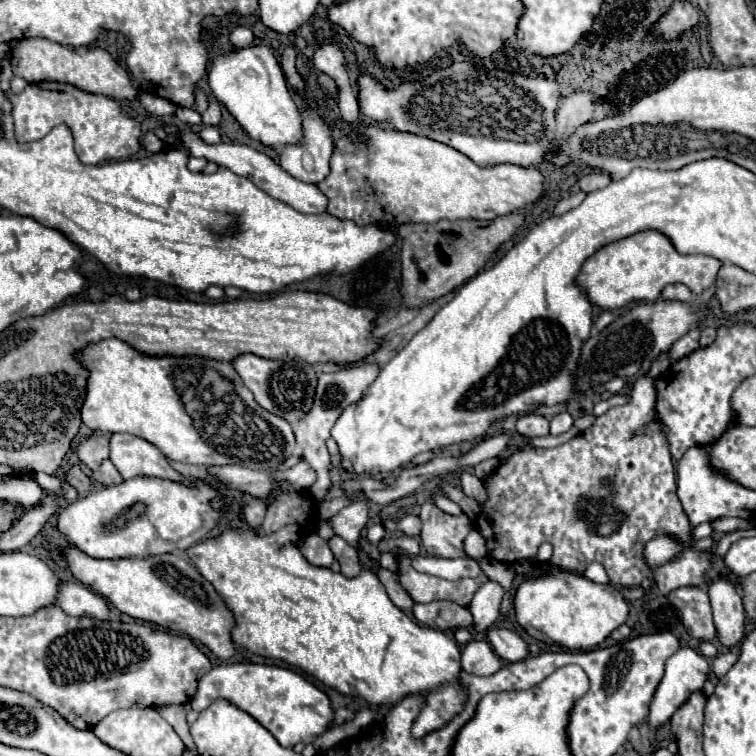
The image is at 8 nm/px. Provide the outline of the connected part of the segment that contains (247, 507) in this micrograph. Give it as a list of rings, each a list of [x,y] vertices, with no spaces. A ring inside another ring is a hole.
[[[250,499],[242,503],[242,515],[252,529],[258,529],[262,525],[264,513],[266,513],[266,503],[262,499]]]

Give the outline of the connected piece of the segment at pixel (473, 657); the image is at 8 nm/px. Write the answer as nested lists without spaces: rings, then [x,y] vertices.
[[[470,641],[462,649],[462,669],[472,675],[492,675],[502,667],[500,657],[488,641]]]

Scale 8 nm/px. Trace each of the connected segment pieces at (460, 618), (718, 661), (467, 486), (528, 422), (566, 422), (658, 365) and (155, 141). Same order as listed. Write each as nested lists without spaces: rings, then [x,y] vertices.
[[[432,601],[432,603],[418,603],[414,605],[414,617],[432,629],[452,631],[460,627],[472,627],[472,613],[466,607],[460,607],[452,601]]]
[[[724,651],[724,653],[720,653],[716,659],[714,659],[714,663],[712,663],[712,671],[716,673],[716,677],[720,679],[734,663],[736,663],[736,659],[738,659],[738,655],[736,653],[732,653],[732,651]]]
[[[464,471],[462,477],[460,477],[460,483],[462,483],[462,491],[464,491],[464,495],[476,499],[478,503],[484,503],[484,499],[486,499],[486,491],[484,491],[482,481],[480,481],[476,475],[470,475],[470,473]]]
[[[536,413],[522,415],[516,423],[516,431],[520,435],[530,435],[530,437],[548,435],[548,419],[542,415],[536,415]]]
[[[558,413],[550,421],[550,435],[562,435],[562,433],[570,431],[572,425],[574,425],[574,419],[570,413]]]
[[[662,353],[654,363],[652,363],[652,367],[650,367],[650,371],[646,373],[648,377],[660,377],[664,371],[668,371],[668,367],[672,365],[672,359],[668,357],[668,353]]]
[[[148,131],[148,133],[142,137],[142,147],[144,147],[146,153],[160,153],[160,151],[164,149],[164,143],[162,143],[152,131]]]

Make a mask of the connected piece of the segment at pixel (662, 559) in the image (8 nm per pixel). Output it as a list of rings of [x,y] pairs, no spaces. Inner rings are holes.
[[[656,535],[656,539],[650,539],[644,545],[644,559],[650,569],[668,563],[676,553],[678,553],[678,541],[672,539],[672,535]]]

